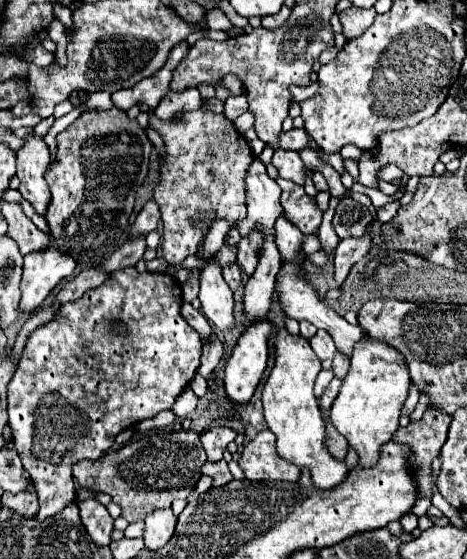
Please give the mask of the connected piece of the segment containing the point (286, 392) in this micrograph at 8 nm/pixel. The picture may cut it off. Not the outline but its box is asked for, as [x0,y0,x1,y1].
[262,330,348,490]

